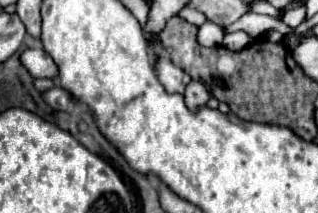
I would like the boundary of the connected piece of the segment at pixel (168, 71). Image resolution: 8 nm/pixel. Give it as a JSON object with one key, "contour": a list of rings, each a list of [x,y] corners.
{"contour":[[[166,55],[156,61],[156,71],[162,87],[168,93],[184,93],[186,85],[190,83],[190,75],[186,75],[180,67],[172,65],[172,61]]]}

